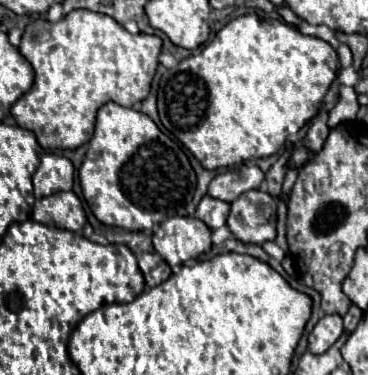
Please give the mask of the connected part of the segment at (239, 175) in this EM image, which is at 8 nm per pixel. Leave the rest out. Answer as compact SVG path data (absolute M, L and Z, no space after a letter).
M238 166L218 174L208 186L208 196L230 204L244 192L260 188L262 180L264 180L264 172L258 166Z

